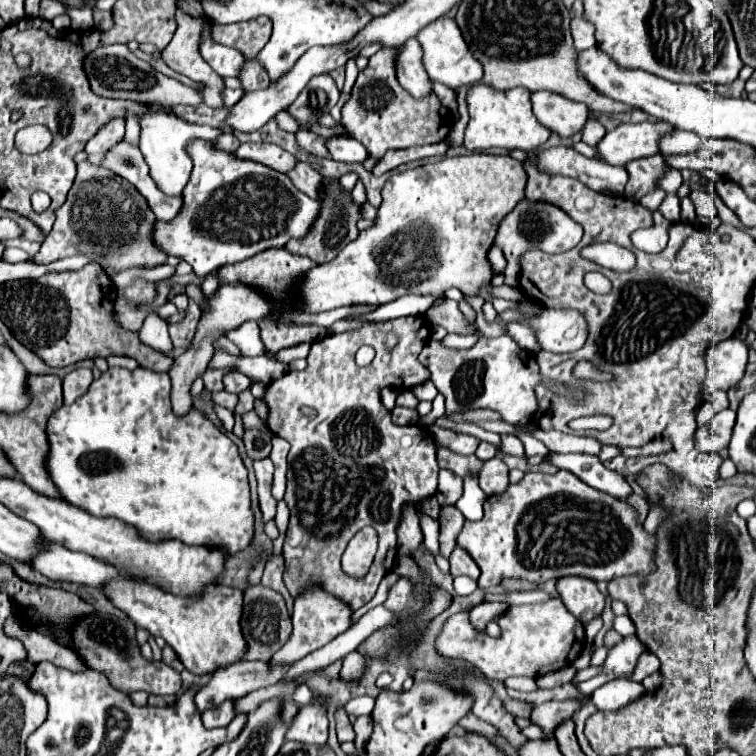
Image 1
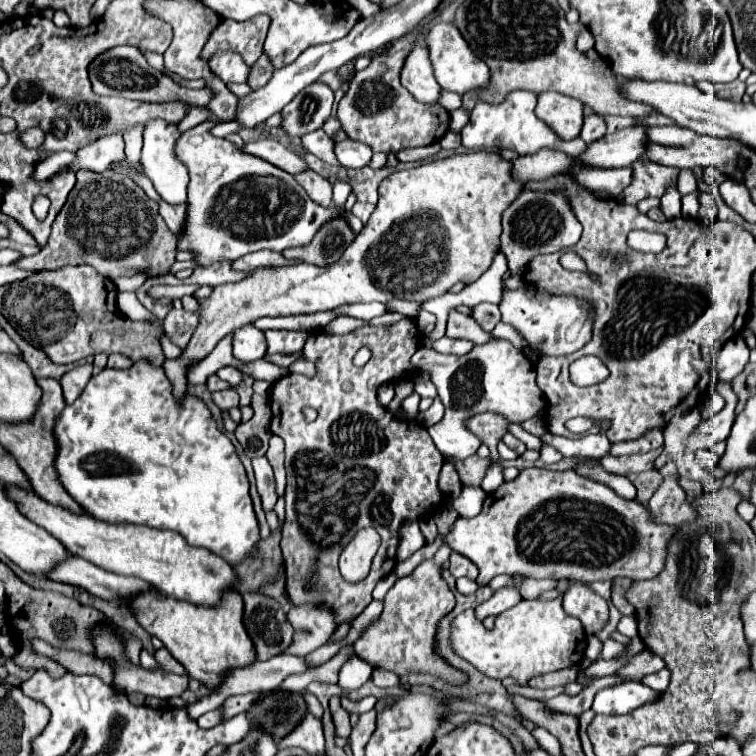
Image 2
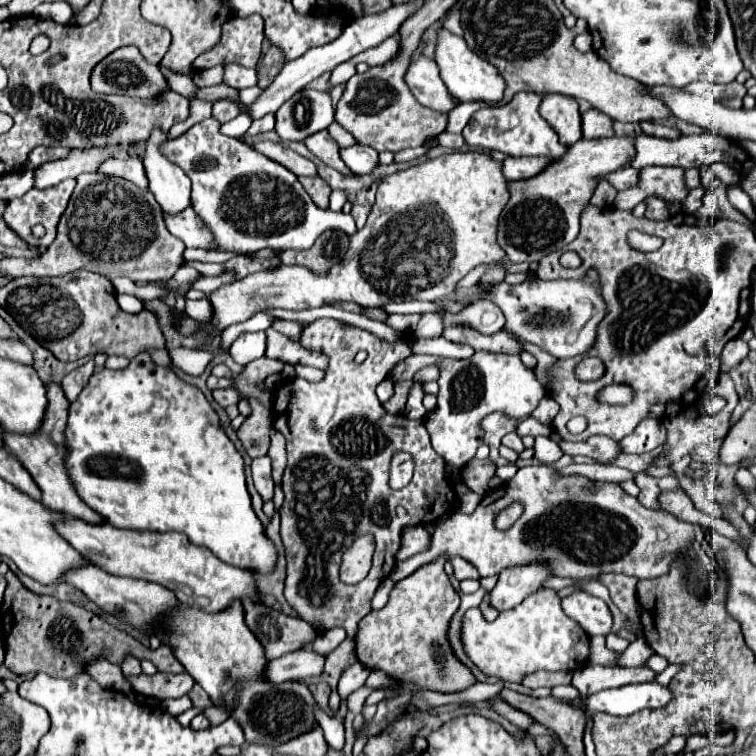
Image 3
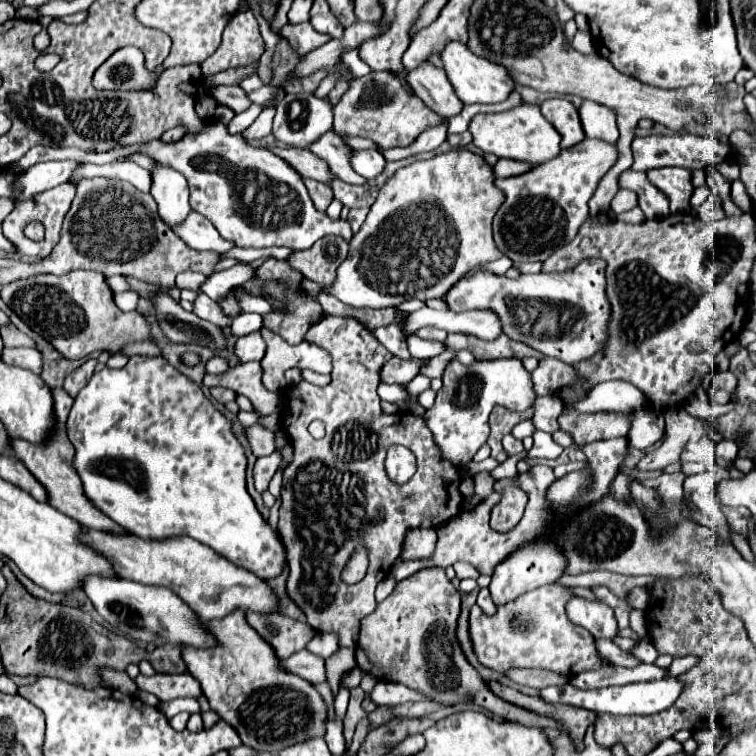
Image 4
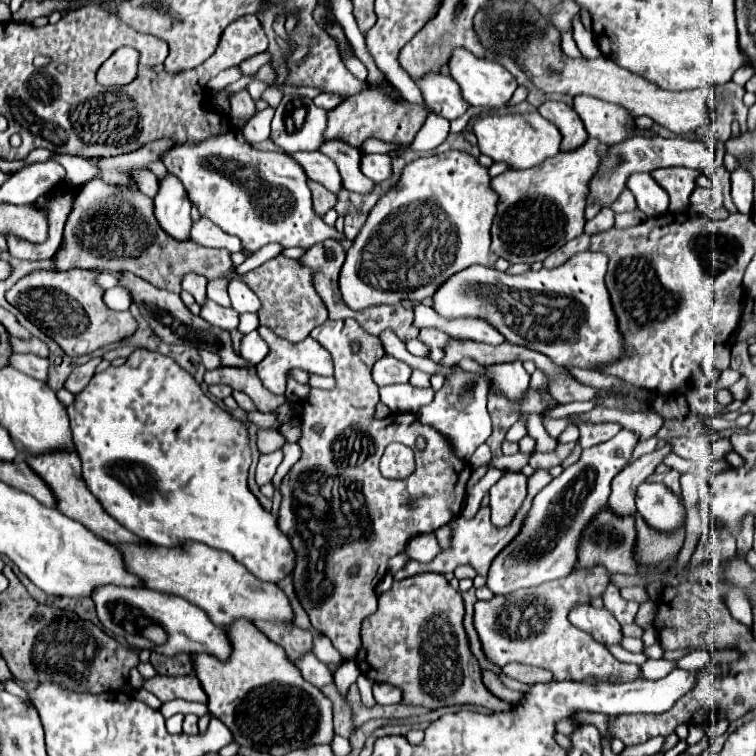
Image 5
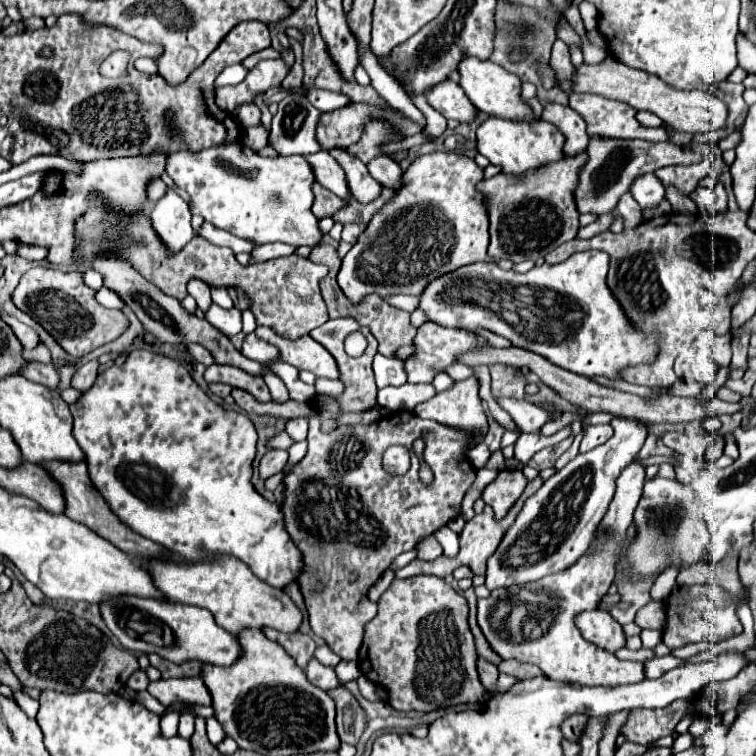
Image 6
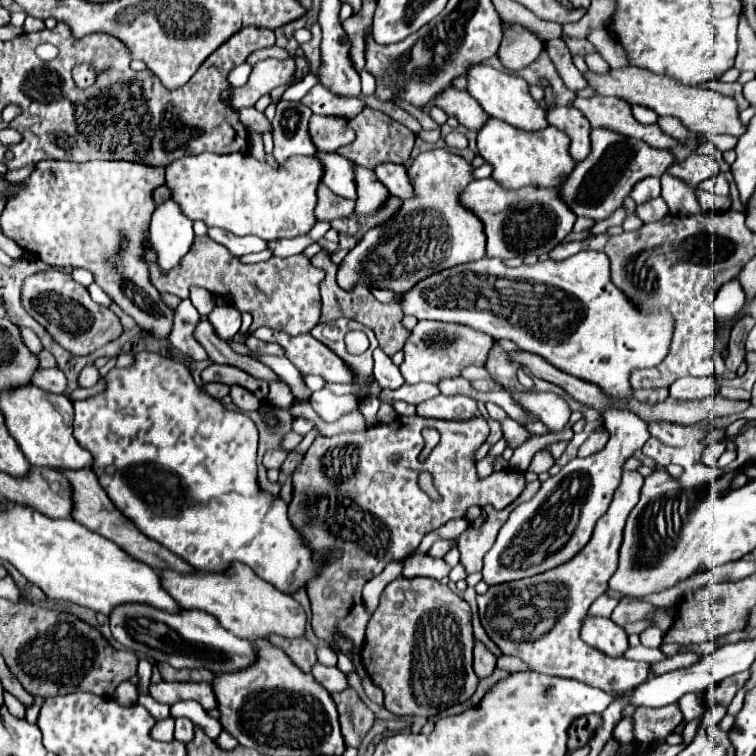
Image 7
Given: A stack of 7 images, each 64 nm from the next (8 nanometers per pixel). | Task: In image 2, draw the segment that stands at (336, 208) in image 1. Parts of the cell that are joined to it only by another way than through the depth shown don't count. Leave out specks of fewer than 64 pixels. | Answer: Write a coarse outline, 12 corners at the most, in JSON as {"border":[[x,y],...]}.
{"border":[[342,220],[320,228],[308,248],[288,248],[286,260],[324,268],[336,262],[354,232]]}

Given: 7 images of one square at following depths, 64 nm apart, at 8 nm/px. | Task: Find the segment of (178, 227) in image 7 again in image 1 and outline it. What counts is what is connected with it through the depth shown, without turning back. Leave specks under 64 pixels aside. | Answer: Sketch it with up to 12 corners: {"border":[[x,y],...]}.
{"border":[[176,114],[140,118],[140,152],[166,196],[182,196],[192,138],[216,140],[222,128]]}

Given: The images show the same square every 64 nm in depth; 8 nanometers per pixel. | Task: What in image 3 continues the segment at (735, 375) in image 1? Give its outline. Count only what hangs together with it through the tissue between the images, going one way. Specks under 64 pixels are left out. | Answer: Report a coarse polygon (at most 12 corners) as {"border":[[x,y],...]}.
{"border":[[742,338],[730,340],[722,352],[722,372],[730,372],[748,356]]}

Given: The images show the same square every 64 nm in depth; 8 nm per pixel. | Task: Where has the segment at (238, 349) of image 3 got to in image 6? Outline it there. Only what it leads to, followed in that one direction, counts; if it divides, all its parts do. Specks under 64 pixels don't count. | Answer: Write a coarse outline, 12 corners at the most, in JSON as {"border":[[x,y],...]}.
{"border":[[248,334],[242,354],[252,358],[278,358],[280,350]]}

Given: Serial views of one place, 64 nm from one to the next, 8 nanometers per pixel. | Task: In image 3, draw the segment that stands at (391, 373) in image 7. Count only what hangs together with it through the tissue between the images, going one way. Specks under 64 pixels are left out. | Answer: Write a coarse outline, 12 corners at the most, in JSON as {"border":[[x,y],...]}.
{"border":[[408,356],[388,380],[440,364],[434,450],[462,468],[482,420],[530,416],[544,390],[520,356]]}

